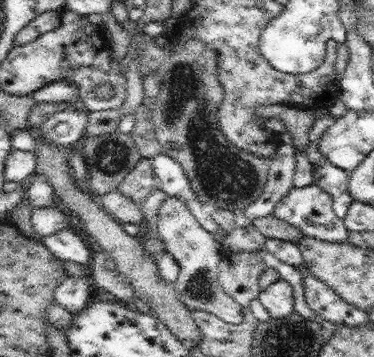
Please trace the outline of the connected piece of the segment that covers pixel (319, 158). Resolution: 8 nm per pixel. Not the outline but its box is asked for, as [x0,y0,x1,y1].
[306,112,354,219]

